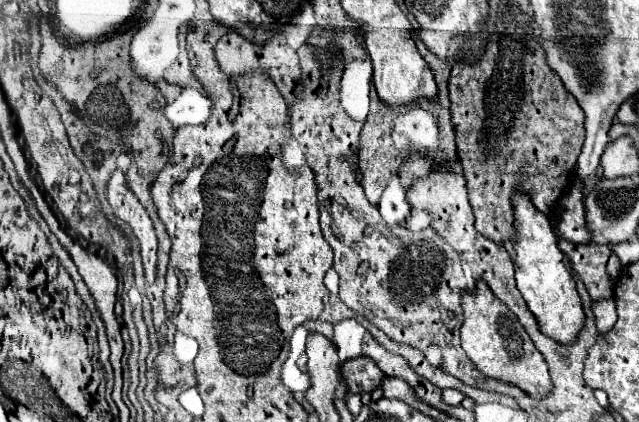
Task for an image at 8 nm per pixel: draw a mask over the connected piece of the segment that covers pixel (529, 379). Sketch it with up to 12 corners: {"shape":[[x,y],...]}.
{"shape":[[482,281],[462,295],[462,349],[488,377],[552,393],[532,339]]}

